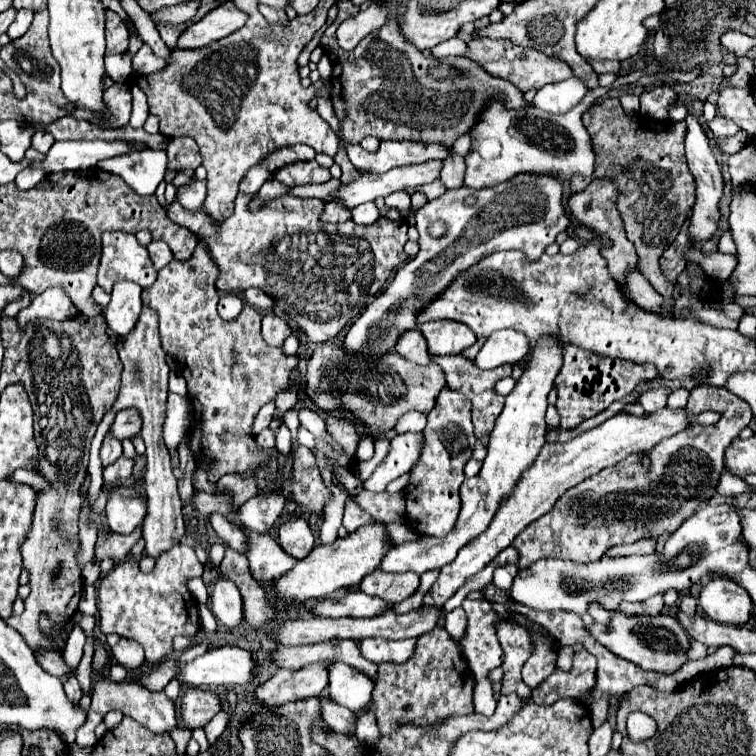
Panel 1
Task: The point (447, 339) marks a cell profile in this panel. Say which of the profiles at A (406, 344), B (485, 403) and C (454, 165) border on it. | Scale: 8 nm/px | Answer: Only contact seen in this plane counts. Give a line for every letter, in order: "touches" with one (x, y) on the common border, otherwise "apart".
A: touches (425, 340)
B: touches (449, 354)
C: apart

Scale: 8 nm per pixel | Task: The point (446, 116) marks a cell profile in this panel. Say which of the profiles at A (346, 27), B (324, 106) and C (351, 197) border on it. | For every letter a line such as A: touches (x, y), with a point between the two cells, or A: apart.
A: touches (362, 39)
B: touches (335, 114)
C: touches (351, 180)

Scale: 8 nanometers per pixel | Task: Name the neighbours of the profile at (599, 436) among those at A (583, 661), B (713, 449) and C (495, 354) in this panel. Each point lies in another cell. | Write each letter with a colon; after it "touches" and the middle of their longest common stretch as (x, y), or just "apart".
A: apart
B: touches (693, 424)
C: apart

